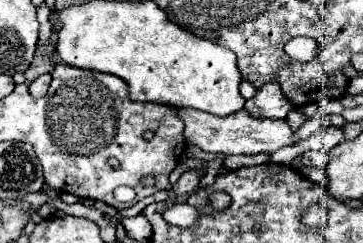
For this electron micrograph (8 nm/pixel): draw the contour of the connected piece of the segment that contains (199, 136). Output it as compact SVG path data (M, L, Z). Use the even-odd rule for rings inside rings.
M175 108L177 116L183 120L183 136L187 144L195 144L205 152L221 152L229 154L259 154L259 152L275 152L283 146L293 144L293 130L289 128L287 120L267 120L267 118L253 118L249 112L241 110L233 116L219 118L191 108Z

